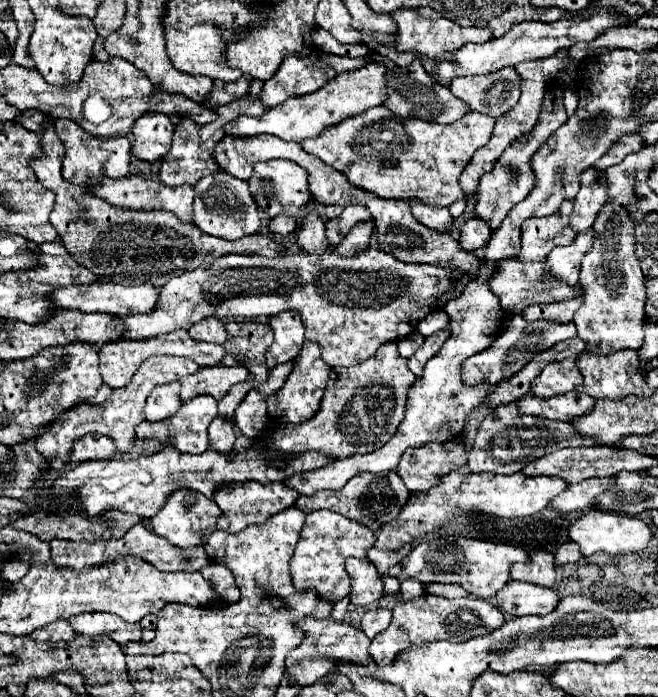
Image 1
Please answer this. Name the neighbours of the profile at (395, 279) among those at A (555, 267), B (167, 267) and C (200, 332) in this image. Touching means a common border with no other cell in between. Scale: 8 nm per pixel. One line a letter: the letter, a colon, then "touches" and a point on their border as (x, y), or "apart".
A: apart
B: touches (254, 253)
C: touches (206, 317)

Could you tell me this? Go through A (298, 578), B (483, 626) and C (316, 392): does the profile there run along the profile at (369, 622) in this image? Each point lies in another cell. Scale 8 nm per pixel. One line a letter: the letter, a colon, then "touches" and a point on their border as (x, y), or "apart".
A: apart
B: touches (386, 627)
C: apart

